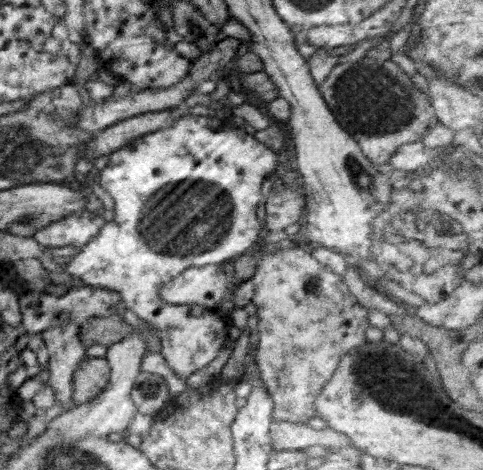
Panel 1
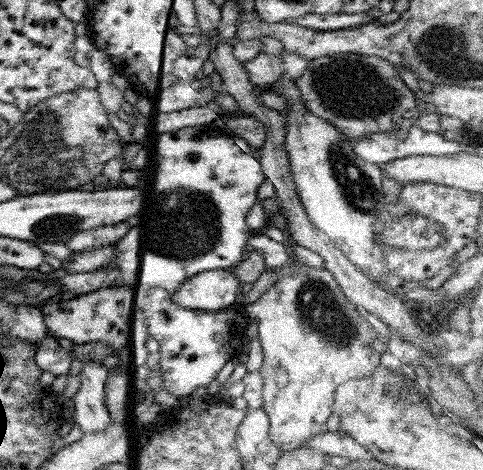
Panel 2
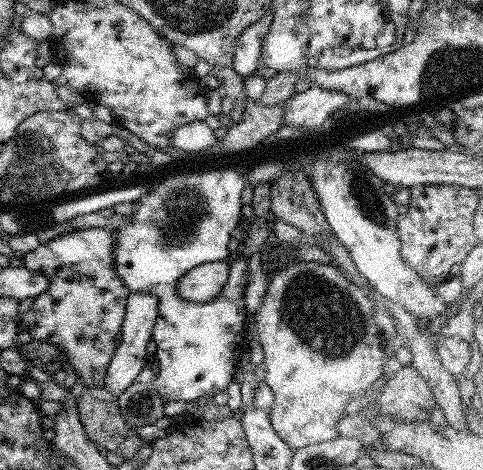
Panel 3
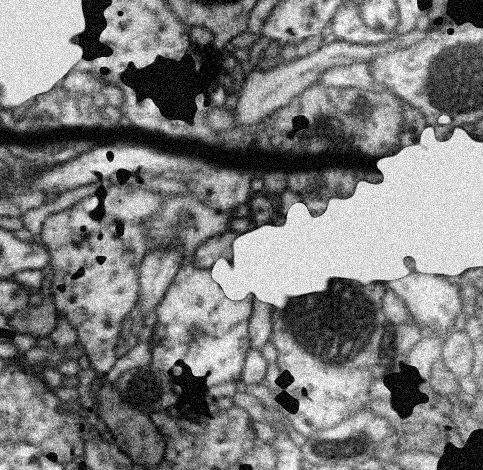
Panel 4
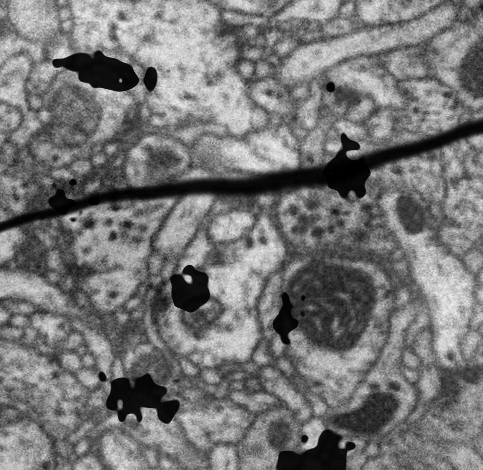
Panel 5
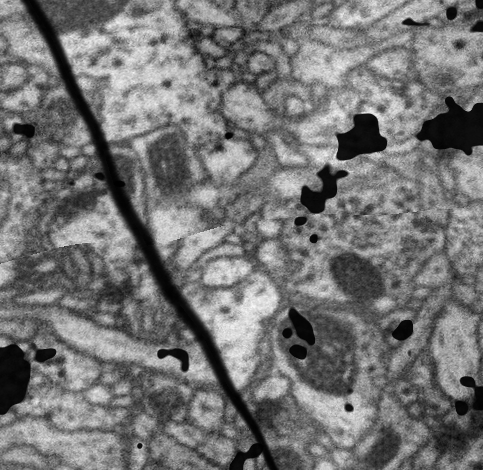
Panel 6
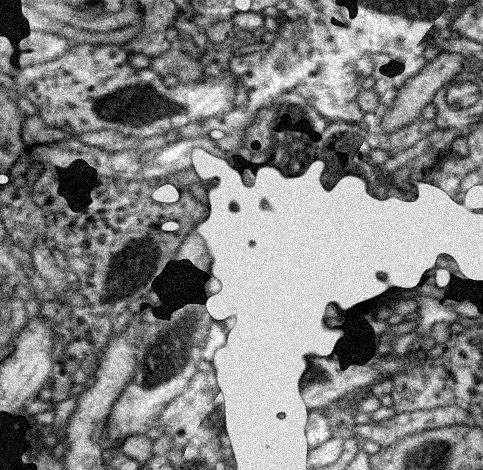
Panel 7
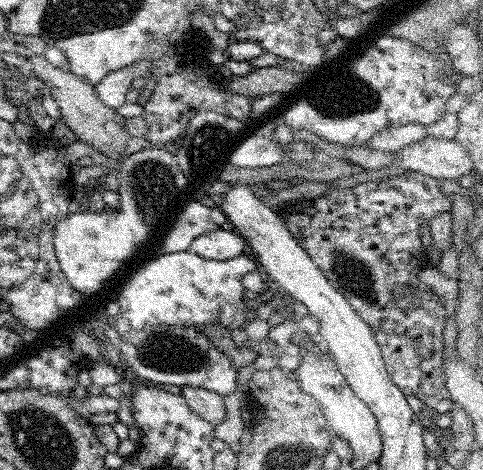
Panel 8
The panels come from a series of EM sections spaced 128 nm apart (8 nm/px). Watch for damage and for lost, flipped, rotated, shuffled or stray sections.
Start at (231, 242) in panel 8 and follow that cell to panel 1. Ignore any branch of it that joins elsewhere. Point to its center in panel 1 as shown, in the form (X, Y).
(205, 287)

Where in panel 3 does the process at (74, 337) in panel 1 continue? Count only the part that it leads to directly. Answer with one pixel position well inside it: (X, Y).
(71, 437)

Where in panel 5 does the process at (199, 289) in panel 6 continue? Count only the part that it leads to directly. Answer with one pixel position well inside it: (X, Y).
(234, 276)

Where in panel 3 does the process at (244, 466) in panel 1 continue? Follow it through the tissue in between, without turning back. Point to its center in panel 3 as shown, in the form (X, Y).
(273, 459)

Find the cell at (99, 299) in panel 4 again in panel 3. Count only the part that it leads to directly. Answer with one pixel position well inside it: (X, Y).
(82, 312)

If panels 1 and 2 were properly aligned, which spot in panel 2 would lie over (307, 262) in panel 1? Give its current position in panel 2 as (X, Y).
(304, 269)

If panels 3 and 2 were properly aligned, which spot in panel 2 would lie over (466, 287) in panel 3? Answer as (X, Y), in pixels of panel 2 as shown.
(460, 286)

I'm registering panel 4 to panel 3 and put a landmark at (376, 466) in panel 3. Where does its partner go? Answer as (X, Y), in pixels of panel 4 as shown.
(376, 457)

